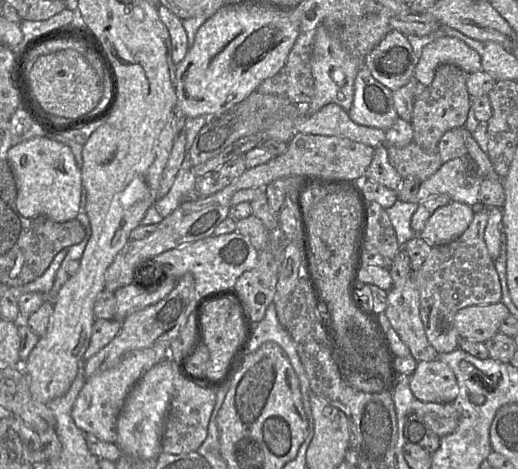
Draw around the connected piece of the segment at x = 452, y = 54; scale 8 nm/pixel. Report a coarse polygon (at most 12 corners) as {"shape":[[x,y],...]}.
{"shape":[[438,36],[423,48],[414,80],[428,87],[447,63],[468,75],[481,56],[456,37]]}

